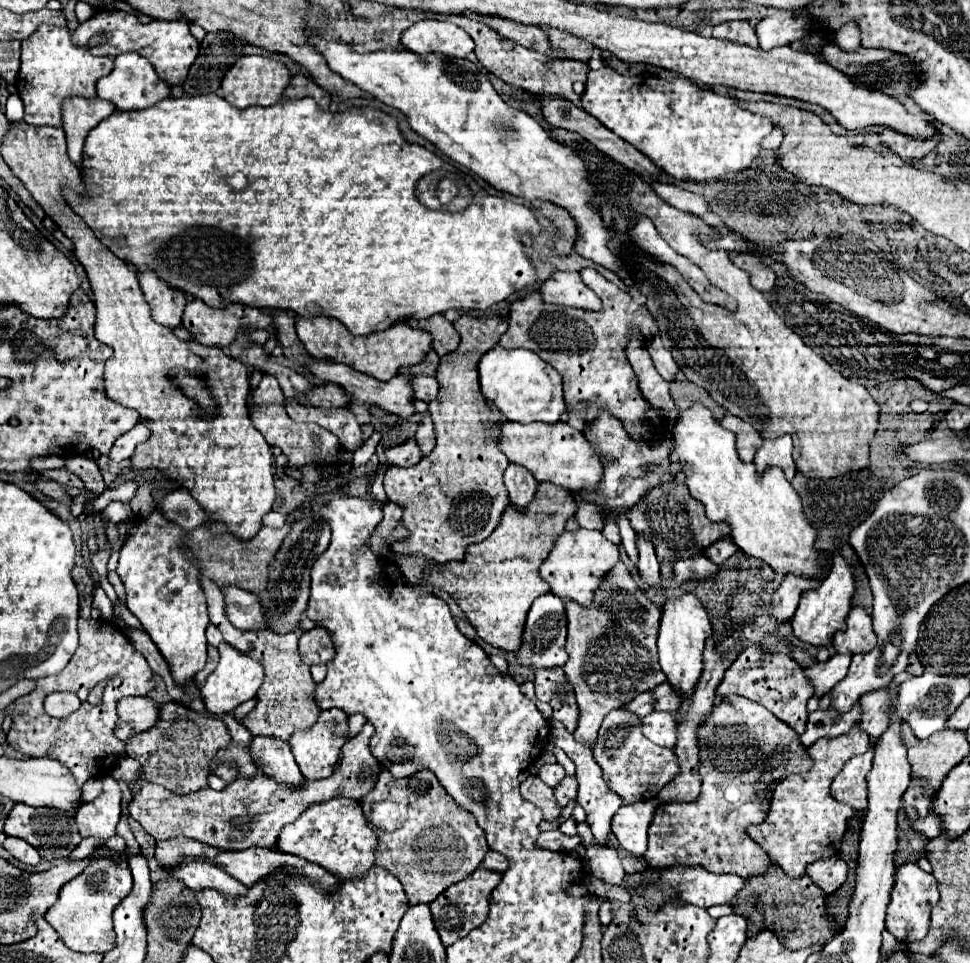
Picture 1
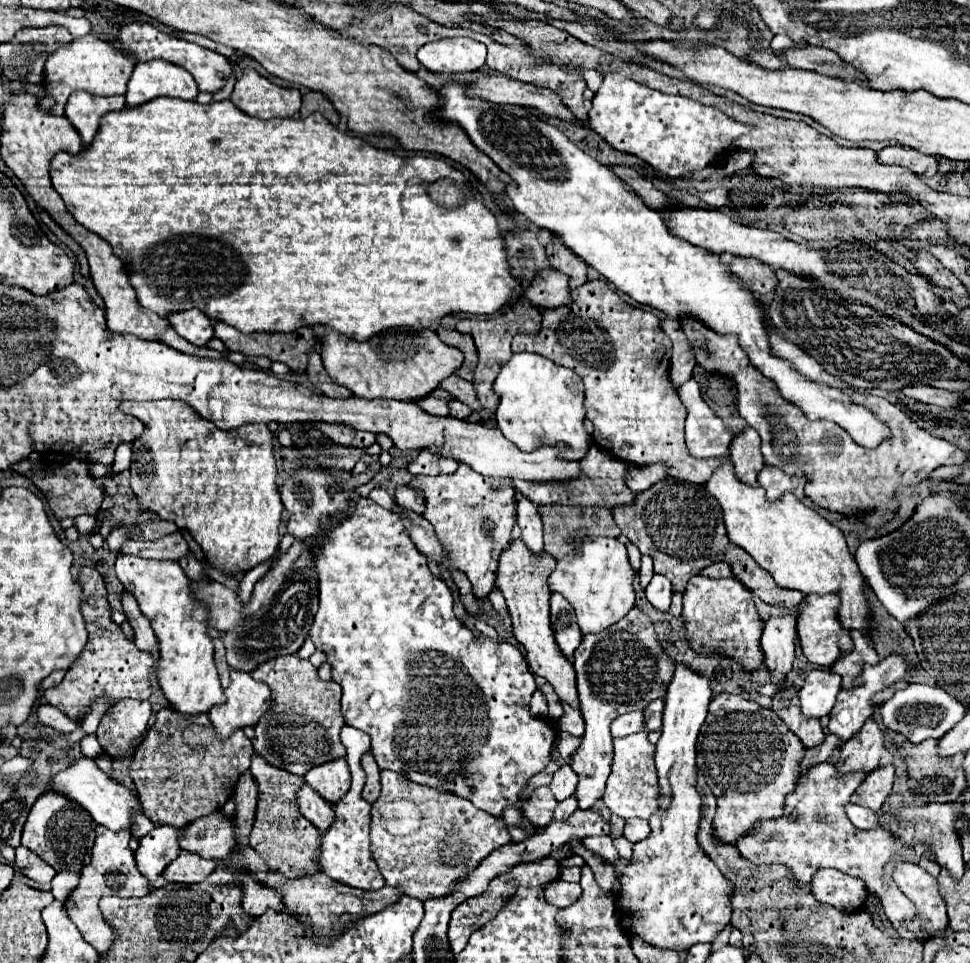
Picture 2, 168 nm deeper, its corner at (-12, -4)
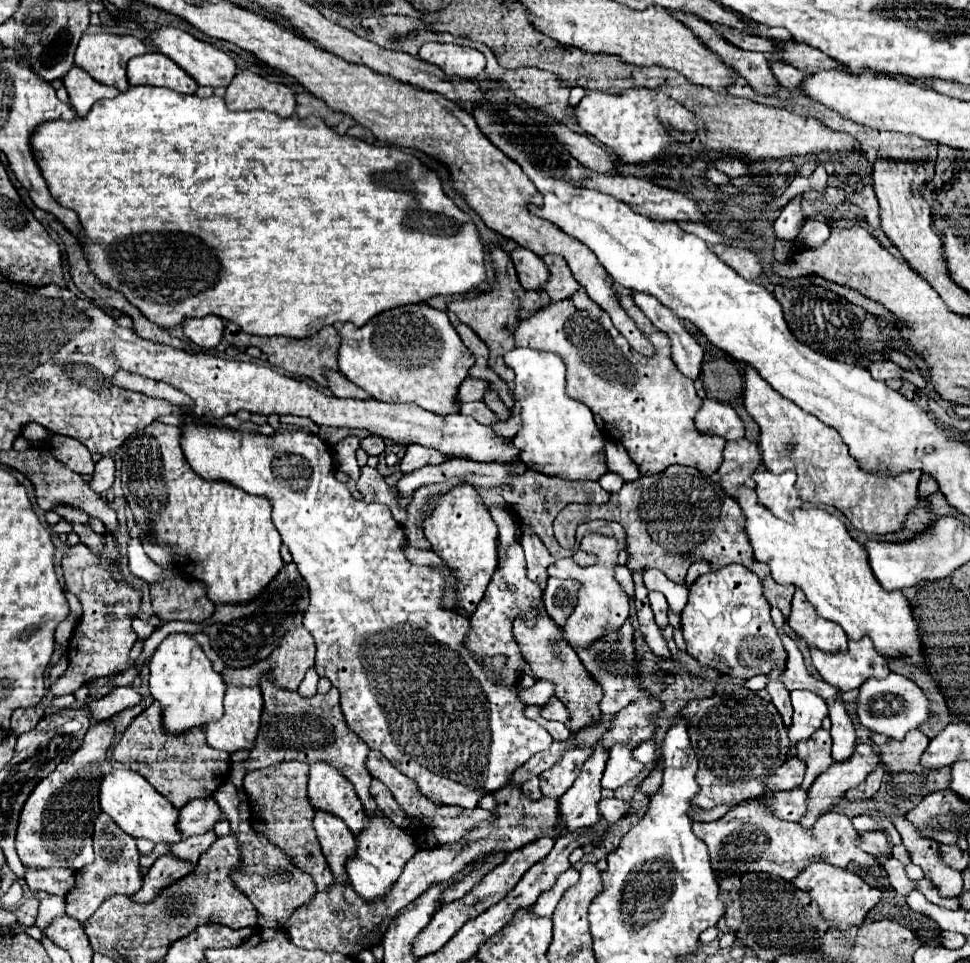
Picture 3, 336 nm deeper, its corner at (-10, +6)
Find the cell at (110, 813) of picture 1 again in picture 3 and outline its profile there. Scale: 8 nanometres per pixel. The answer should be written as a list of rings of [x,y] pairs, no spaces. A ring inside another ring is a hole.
[[[105,814],[97,816],[95,832],[93,832],[93,848],[95,860],[89,866],[83,866],[75,872],[75,886],[67,894],[67,914],[79,920],[81,926],[93,916],[103,898],[111,894],[135,894],[143,886],[143,874],[139,866],[139,850],[135,846],[135,838],[125,834],[111,818]]]

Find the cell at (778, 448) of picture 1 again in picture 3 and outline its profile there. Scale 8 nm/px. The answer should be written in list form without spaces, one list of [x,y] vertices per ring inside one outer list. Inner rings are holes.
[[[759,468],[753,474],[753,480],[757,482],[755,490],[759,496],[759,502],[767,506],[775,516],[781,516],[785,520],[791,518],[791,510],[797,506],[803,506],[803,500],[799,498],[795,490],[795,474],[785,472],[785,474],[771,474],[765,468]]]

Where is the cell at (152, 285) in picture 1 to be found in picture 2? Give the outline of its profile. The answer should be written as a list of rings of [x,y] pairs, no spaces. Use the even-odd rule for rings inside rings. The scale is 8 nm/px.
[[[187,310],[187,312],[175,312],[169,318],[169,326],[187,342],[195,346],[207,346],[207,342],[215,336],[213,334],[213,320],[207,318],[199,310]]]

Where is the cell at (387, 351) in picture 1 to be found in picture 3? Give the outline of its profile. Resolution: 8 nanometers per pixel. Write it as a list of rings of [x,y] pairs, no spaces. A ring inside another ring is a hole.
[[[411,304],[403,308],[393,308],[377,314],[365,326],[357,328],[345,322],[339,330],[341,346],[339,346],[339,372],[369,392],[375,400],[383,402],[413,402],[425,410],[435,414],[459,412],[459,404],[455,402],[455,394],[459,384],[467,378],[467,370],[473,366],[473,354],[461,342],[457,330],[449,322],[447,314],[435,310],[427,304]]]

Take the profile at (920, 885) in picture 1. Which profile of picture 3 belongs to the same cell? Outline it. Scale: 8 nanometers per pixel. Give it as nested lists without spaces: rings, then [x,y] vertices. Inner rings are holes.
[[[863,832],[861,834],[861,848],[869,854],[889,854],[891,842],[883,832]]]

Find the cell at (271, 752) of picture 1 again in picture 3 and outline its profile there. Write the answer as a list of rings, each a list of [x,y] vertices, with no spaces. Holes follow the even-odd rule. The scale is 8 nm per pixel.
[[[315,810],[313,826],[321,842],[323,854],[331,866],[335,878],[345,878],[345,854],[353,850],[353,832],[339,816],[325,810]]]

